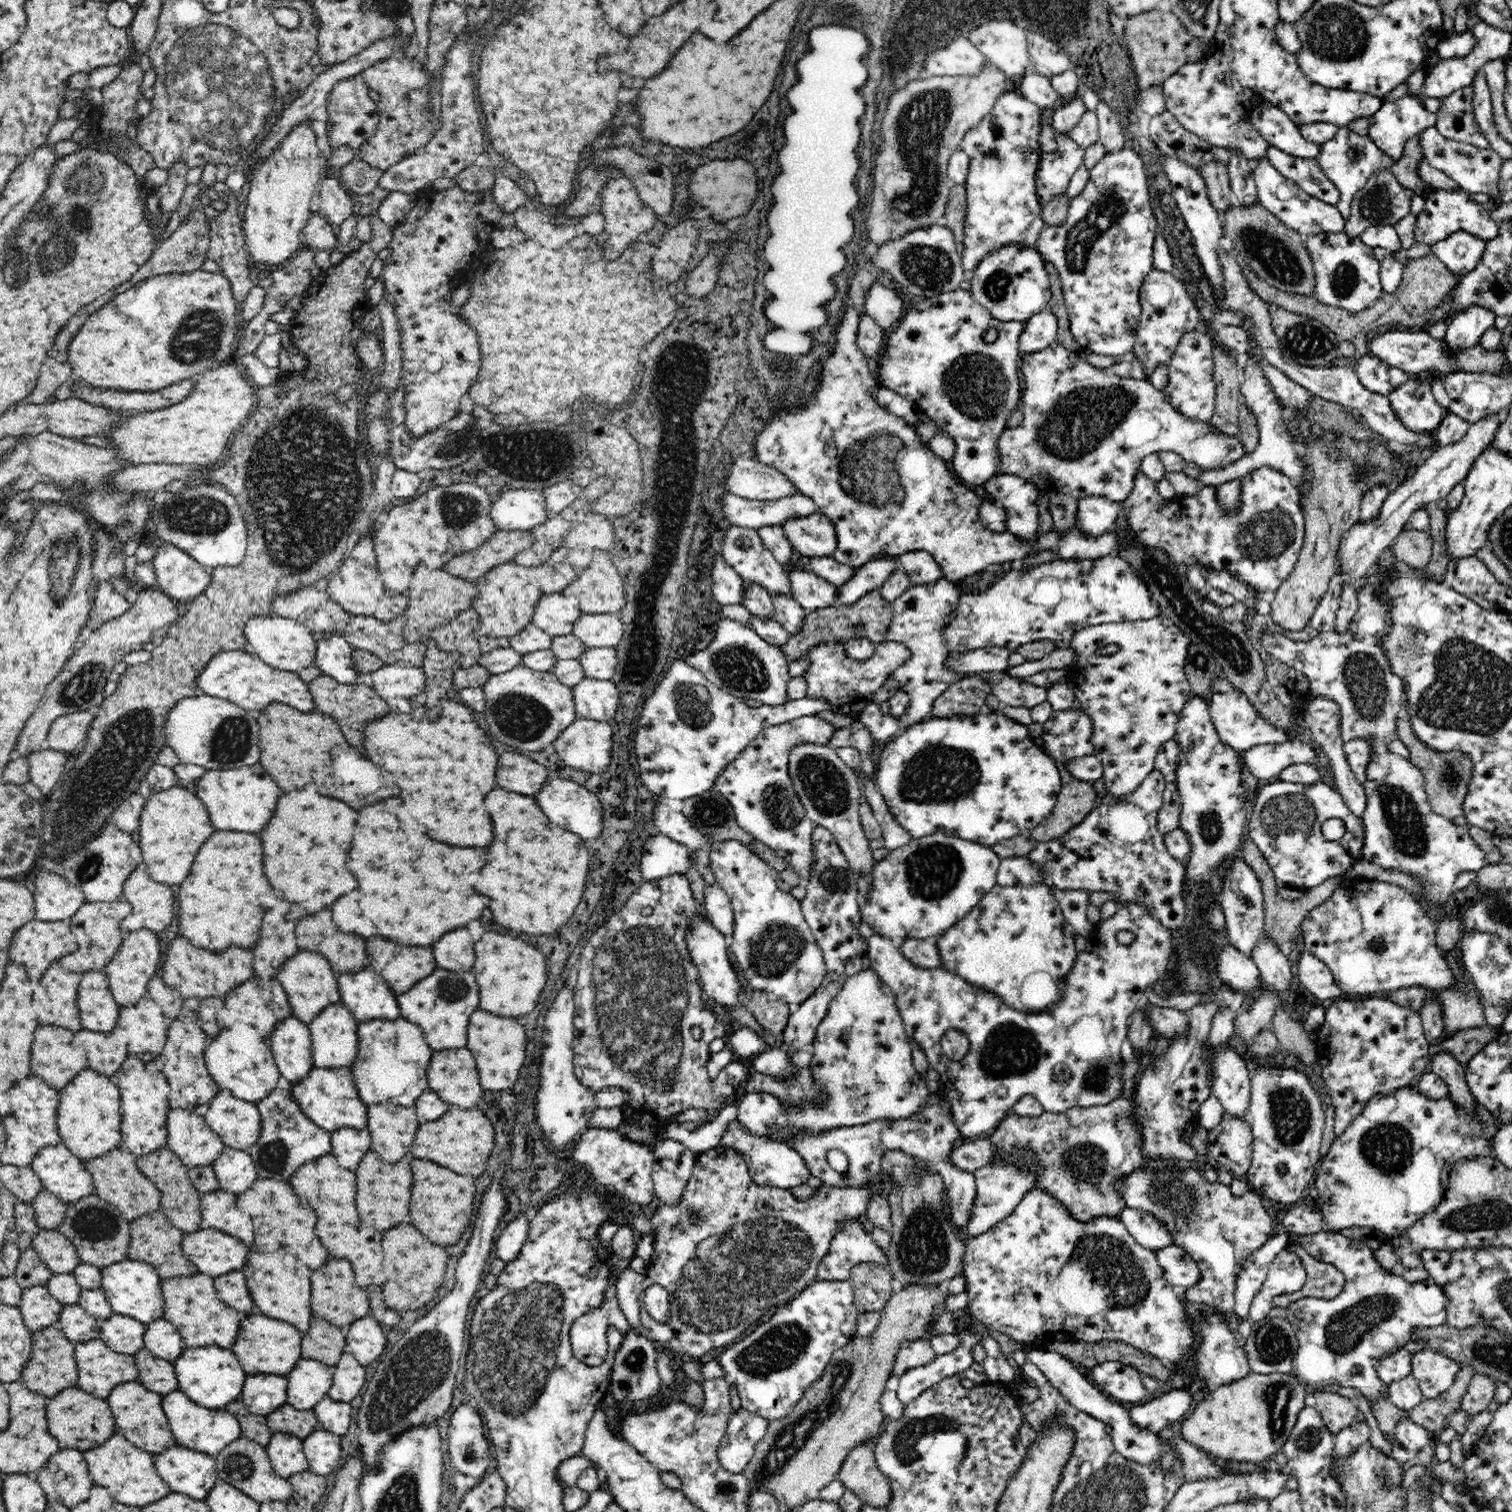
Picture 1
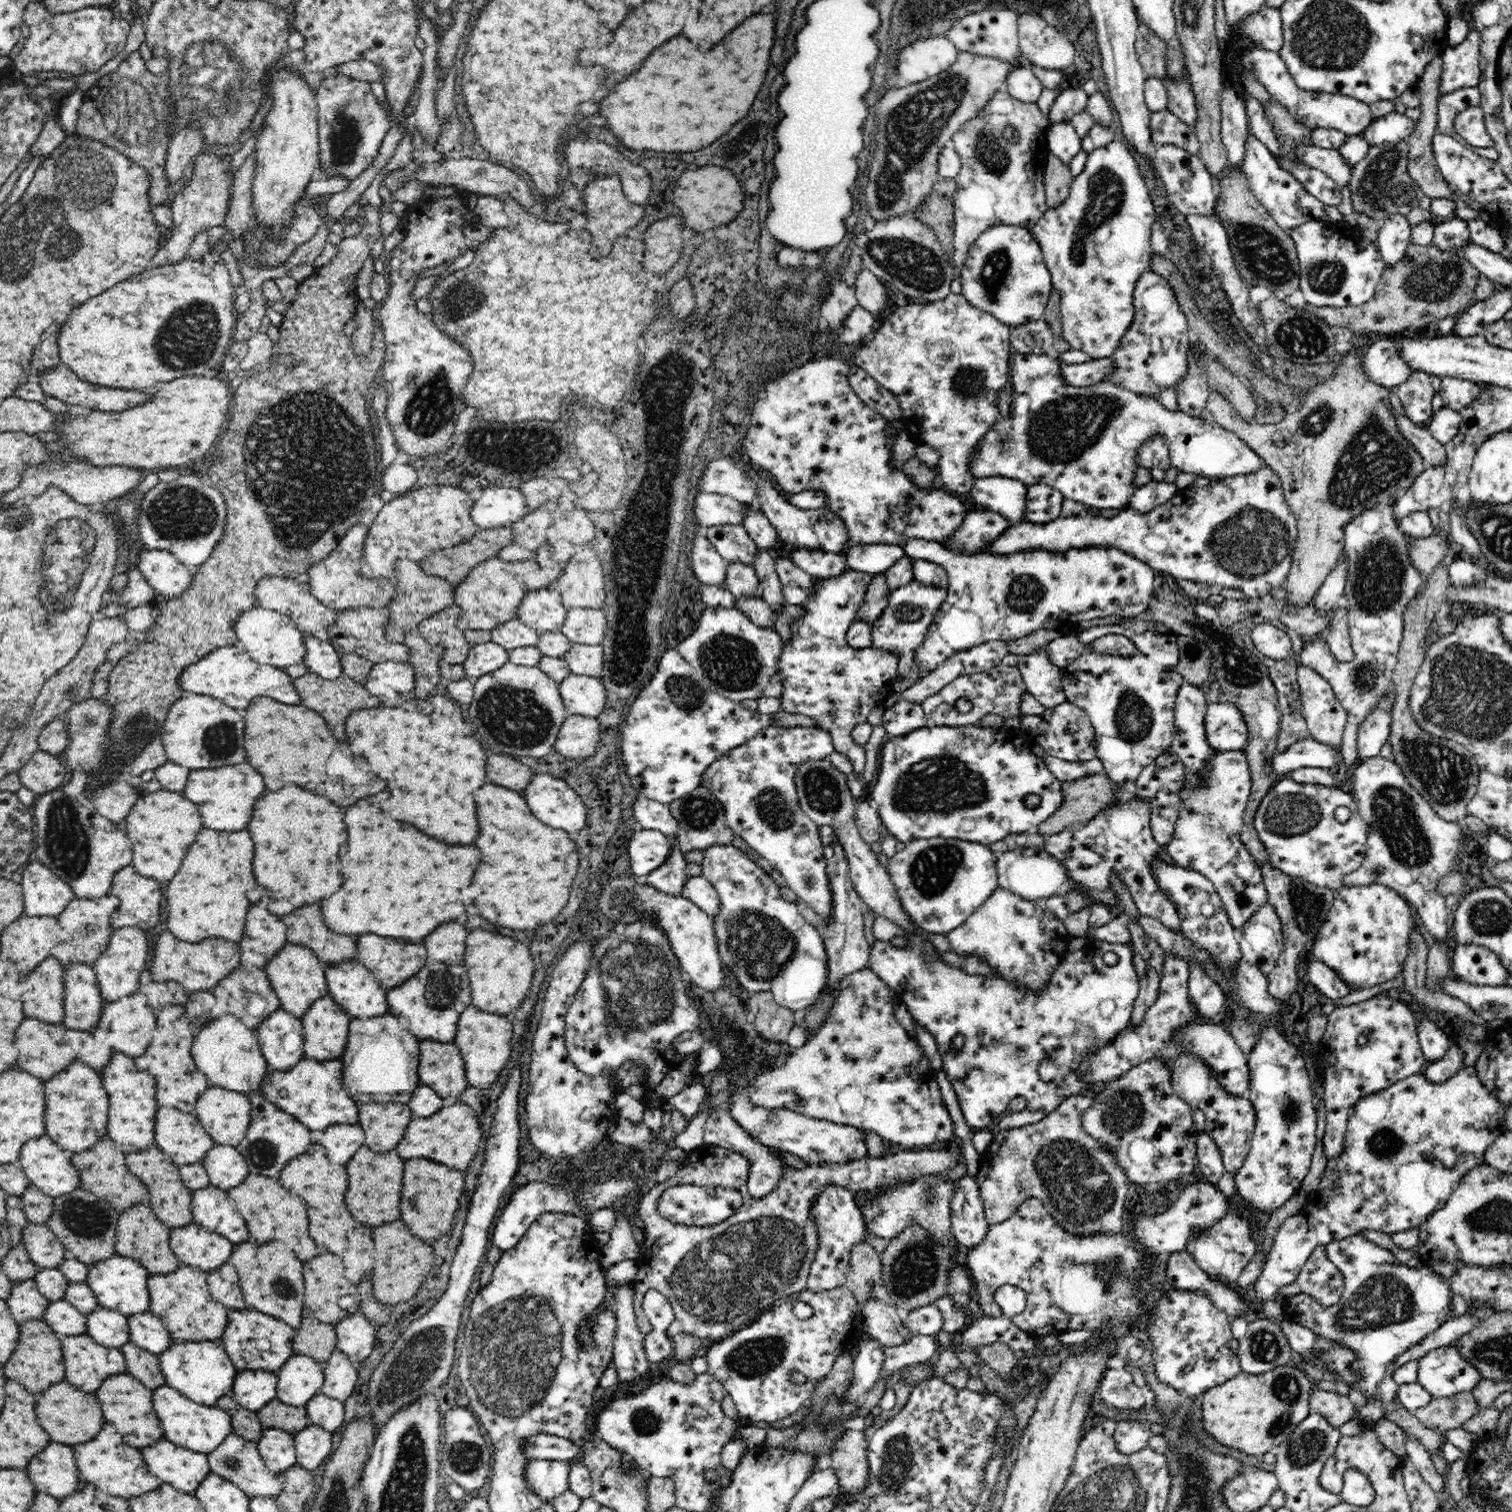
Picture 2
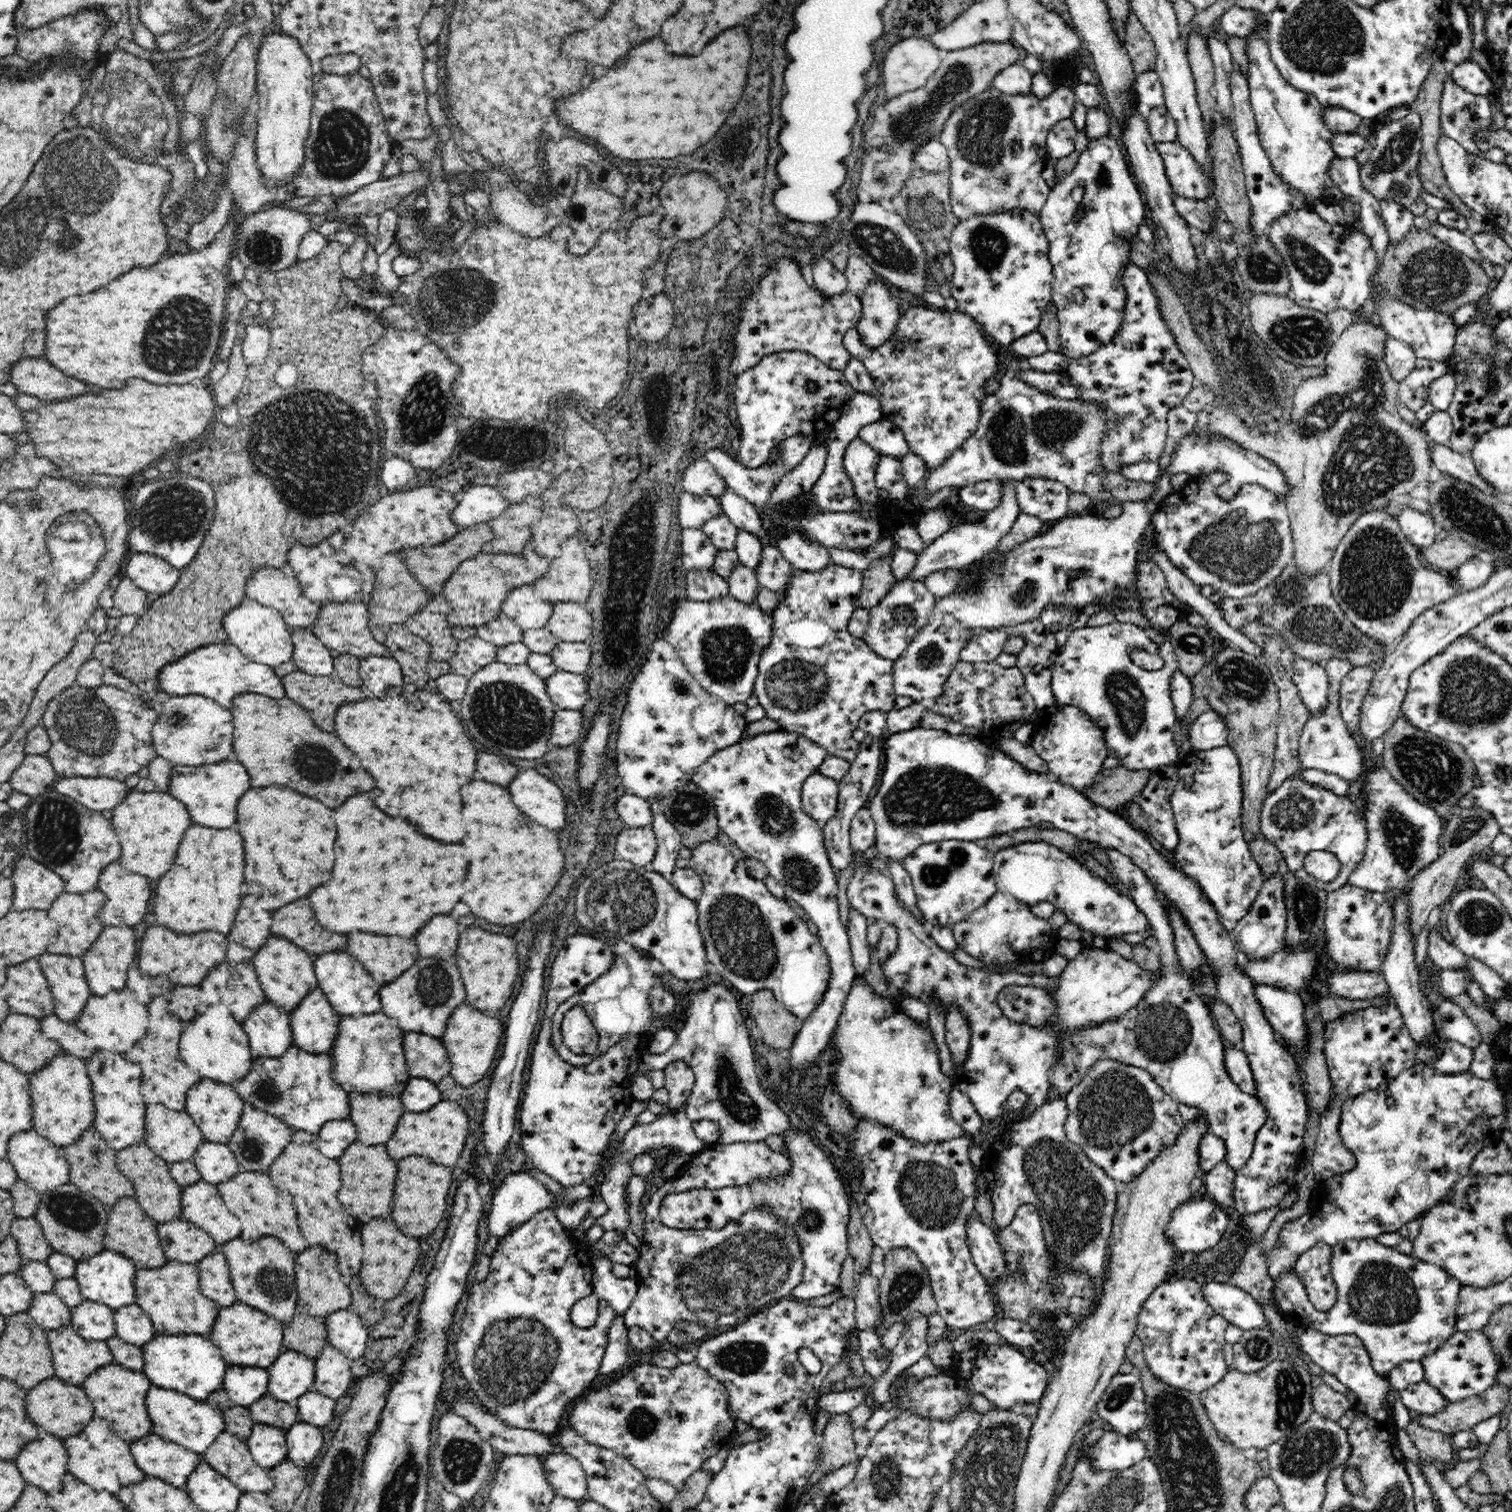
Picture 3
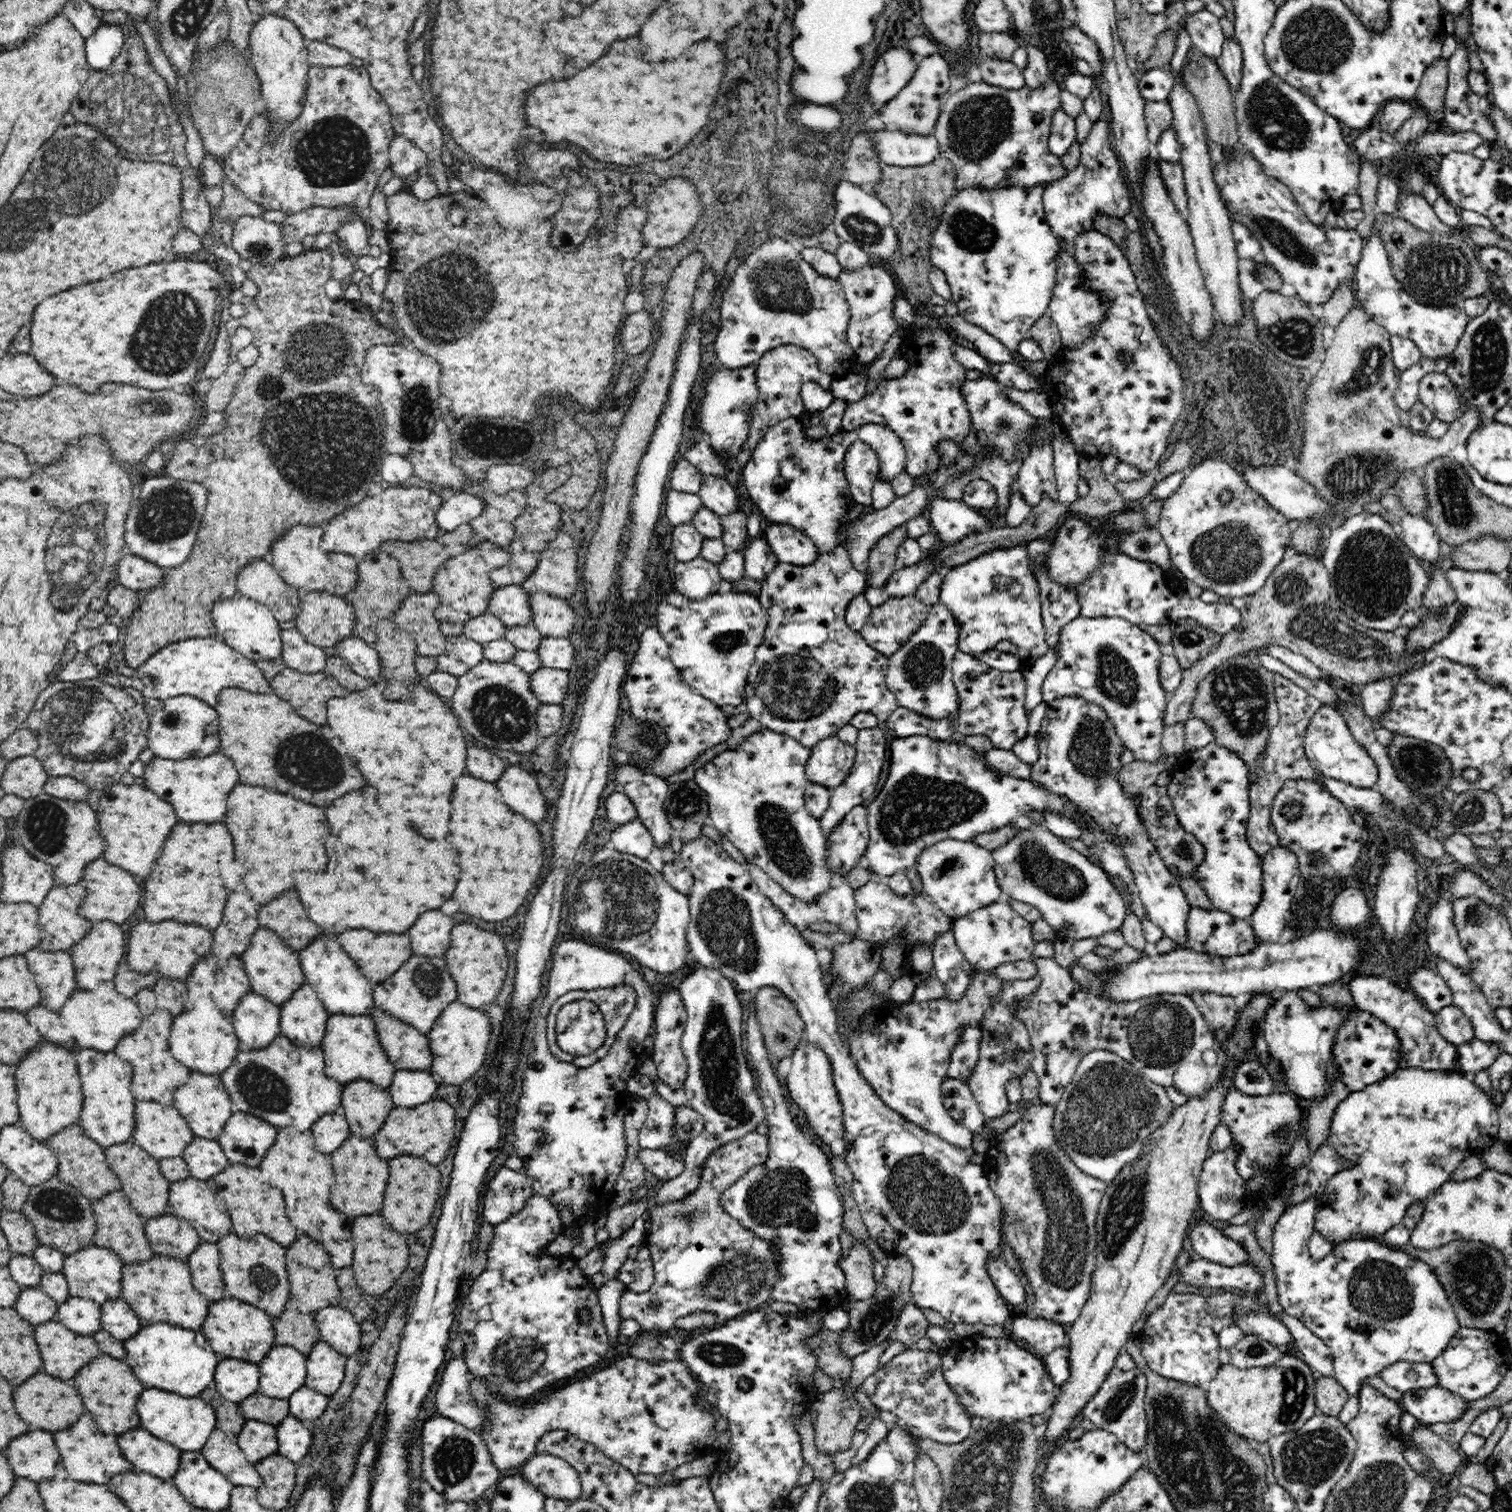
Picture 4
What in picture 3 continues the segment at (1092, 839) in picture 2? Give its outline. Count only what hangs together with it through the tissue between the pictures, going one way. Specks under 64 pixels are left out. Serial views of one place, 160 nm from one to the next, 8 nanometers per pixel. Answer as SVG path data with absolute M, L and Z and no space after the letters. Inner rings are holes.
M1104 849L1111 862L1112 872L1114 872L1119 882L1127 886L1130 897L1146 915L1149 926L1153 929L1153 936L1157 940L1157 952L1161 964L1159 972L1161 973L1157 983L1154 983L1152 989L1145 994L1145 998L1136 1008L1127 1011L1121 1018L1094 1027L1083 1027L1080 1031L1063 1033L1061 1045L1054 1050L1056 1062L1050 1066L1047 1082L1049 1082L1051 1090L1054 1090L1056 1096L1061 1097L1068 1094L1071 1087L1084 1078L1088 1068L1092 1064L1098 1063L1099 1060L1113 1059L1146 1070L1155 1082L1166 1091L1166 1094L1169 1094L1178 1104L1196 1107L1204 1111L1210 1124L1210 1133L1218 1136L1226 1145L1227 1151L1223 1160L1230 1168L1236 1171L1240 1170L1253 1153L1258 1131L1268 1120L1268 1109L1258 1097L1240 1090L1237 1083L1230 1079L1230 1074L1226 1071L1225 1050L1227 1044L1222 1042L1219 1030L1212 1022L1207 1001L1192 990L1193 986L1188 981L1188 977L1184 977L1184 973L1182 973L1180 960L1174 952L1174 944L1172 944L1174 937L1171 936L1171 928L1167 924L1166 912L1163 912L1162 904L1159 902L1161 895L1156 892L1154 885L1148 880L1145 872L1139 866L1136 866L1130 857L1116 849Z

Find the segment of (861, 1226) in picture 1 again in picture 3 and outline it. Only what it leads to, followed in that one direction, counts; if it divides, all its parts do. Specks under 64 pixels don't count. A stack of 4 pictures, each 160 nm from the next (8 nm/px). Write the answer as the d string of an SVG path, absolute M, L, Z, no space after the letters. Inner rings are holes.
M794 1126L783 1133L786 1144L784 1155L789 1162L789 1171L760 1178L744 1186L714 1190L690 1187L684 1193L667 1194L662 1199L659 1213L661 1221L670 1228L704 1230L707 1227L726 1226L726 1223L734 1222L752 1210L766 1209L773 1214L775 1220L783 1224L783 1228L798 1237L803 1274L790 1298L810 1300L826 1296L840 1286L842 1264L849 1255L849 1196L834 1164L808 1134Z

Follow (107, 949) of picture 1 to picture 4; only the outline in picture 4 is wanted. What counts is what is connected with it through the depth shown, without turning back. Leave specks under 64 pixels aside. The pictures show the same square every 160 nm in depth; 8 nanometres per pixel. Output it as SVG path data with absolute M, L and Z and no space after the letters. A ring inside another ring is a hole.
M83 884L54 885L46 894L46 898L38 906L38 926L42 928L43 936L39 940L39 949L42 951L70 951L87 931L91 930L93 921L84 918L78 913L79 904L84 894Z

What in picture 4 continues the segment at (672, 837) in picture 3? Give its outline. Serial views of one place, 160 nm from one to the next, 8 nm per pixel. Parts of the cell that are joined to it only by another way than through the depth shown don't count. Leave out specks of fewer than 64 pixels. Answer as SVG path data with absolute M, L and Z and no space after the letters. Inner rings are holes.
M630 765L618 768L616 780L624 786L639 819L653 835L653 845L662 848L670 844L672 825L663 805L668 792L665 779Z

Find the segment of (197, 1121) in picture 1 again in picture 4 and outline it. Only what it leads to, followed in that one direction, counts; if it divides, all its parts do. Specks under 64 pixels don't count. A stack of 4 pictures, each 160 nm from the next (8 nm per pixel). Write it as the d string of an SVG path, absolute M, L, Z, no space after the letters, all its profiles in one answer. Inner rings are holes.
M137 1100L135 1101L135 1128L131 1140L157 1159L182 1157L183 1148L196 1137L186 1119L174 1106L162 1103Z

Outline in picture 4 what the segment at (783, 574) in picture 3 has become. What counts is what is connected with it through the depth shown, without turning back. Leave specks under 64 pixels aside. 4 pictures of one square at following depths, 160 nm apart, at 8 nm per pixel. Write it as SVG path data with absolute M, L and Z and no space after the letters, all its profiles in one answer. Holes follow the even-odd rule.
M766 540L751 542L743 556L745 576L758 582L766 579L766 576L774 570L774 566L779 563Z

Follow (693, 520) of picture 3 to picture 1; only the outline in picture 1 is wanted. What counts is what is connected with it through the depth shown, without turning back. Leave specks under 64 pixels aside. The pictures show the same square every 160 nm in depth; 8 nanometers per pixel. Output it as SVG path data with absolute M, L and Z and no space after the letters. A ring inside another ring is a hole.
M726 492L721 501L724 516L730 523L756 531L761 527L782 525L788 518L808 516L817 511L816 503L800 492L772 500L747 499Z

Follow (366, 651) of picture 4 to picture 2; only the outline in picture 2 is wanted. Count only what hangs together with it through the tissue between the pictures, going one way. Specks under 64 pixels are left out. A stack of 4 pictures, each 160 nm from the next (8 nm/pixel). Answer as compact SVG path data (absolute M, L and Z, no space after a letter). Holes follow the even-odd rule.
M386 661L374 663L365 687L384 706L398 706L401 697L413 695L414 667L409 662Z

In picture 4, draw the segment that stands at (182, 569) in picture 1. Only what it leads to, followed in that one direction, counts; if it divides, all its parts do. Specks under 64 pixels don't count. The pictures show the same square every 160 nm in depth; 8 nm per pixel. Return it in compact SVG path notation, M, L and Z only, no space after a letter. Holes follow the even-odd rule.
M124 553L116 569L115 584L137 592L158 587L164 580L164 570L161 566L136 555Z

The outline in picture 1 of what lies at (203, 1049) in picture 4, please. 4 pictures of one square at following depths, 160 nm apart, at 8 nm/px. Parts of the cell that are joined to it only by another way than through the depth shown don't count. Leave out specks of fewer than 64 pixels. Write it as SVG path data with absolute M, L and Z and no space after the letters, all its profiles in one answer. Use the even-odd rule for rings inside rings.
M241 1021L234 1027L222 1028L218 1035L210 1038L204 1048L204 1065L220 1089L229 1090L236 1098L245 1099L246 1102L256 1103L259 1099L266 1098L272 1090L276 1089L276 1082L281 1076L275 1065L275 1059L272 1058L267 1040L258 1034L258 1030L255 1030L250 1024Z

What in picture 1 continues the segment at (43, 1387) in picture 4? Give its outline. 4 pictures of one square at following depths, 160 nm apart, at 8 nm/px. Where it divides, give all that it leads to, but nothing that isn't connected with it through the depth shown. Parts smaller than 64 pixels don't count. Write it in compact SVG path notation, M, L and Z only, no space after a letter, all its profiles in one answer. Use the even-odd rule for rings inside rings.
M78 1386L67 1387L52 1395L46 1402L46 1424L50 1434L58 1441L61 1449L76 1448L80 1452L90 1450L90 1446L98 1446L98 1442L106 1442L114 1434L114 1417L110 1418L110 1408L104 1399L84 1392Z

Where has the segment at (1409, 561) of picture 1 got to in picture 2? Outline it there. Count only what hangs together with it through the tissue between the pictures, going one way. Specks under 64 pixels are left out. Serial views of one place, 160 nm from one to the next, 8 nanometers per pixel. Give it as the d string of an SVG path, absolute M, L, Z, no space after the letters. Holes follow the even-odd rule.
M1440 532L1428 538L1411 539L1409 543L1410 559L1422 576L1429 576L1434 572L1435 566L1444 562L1449 552L1449 542Z

